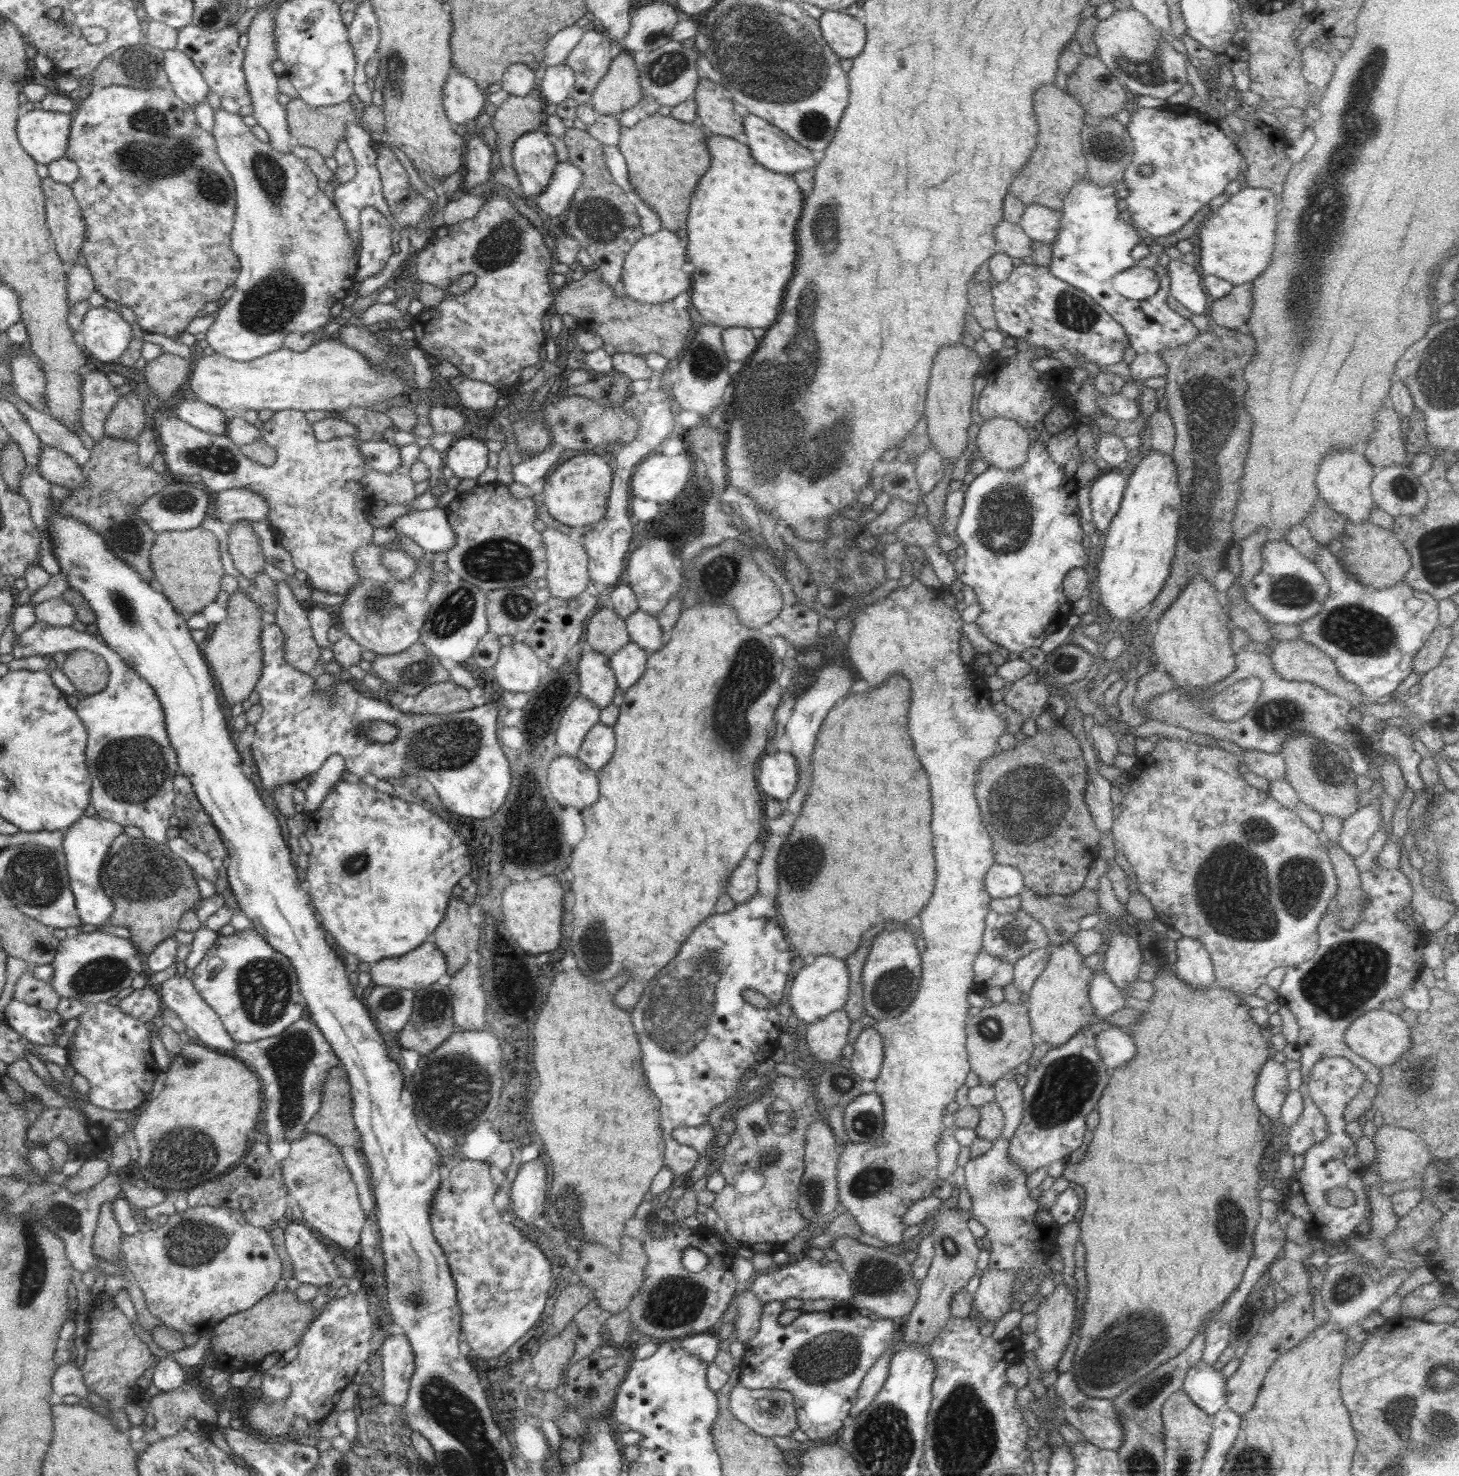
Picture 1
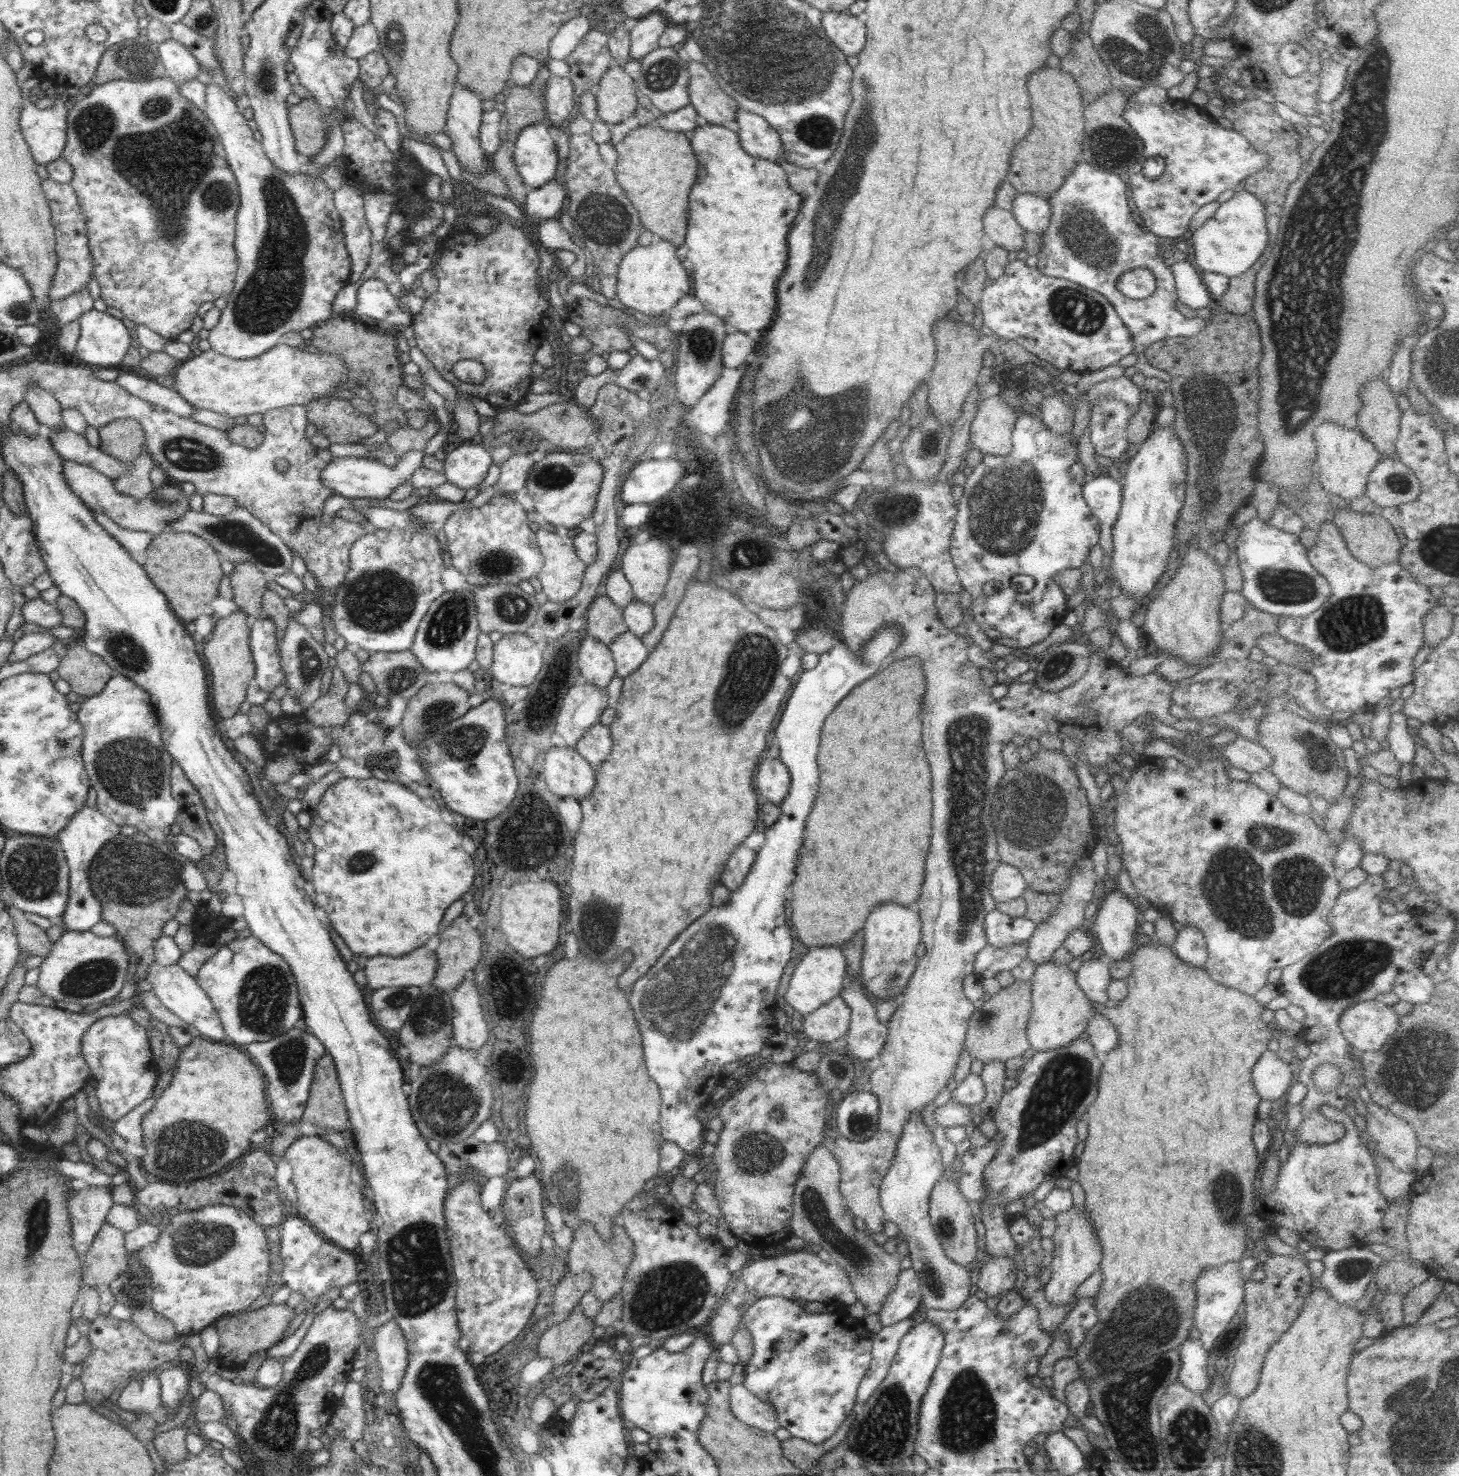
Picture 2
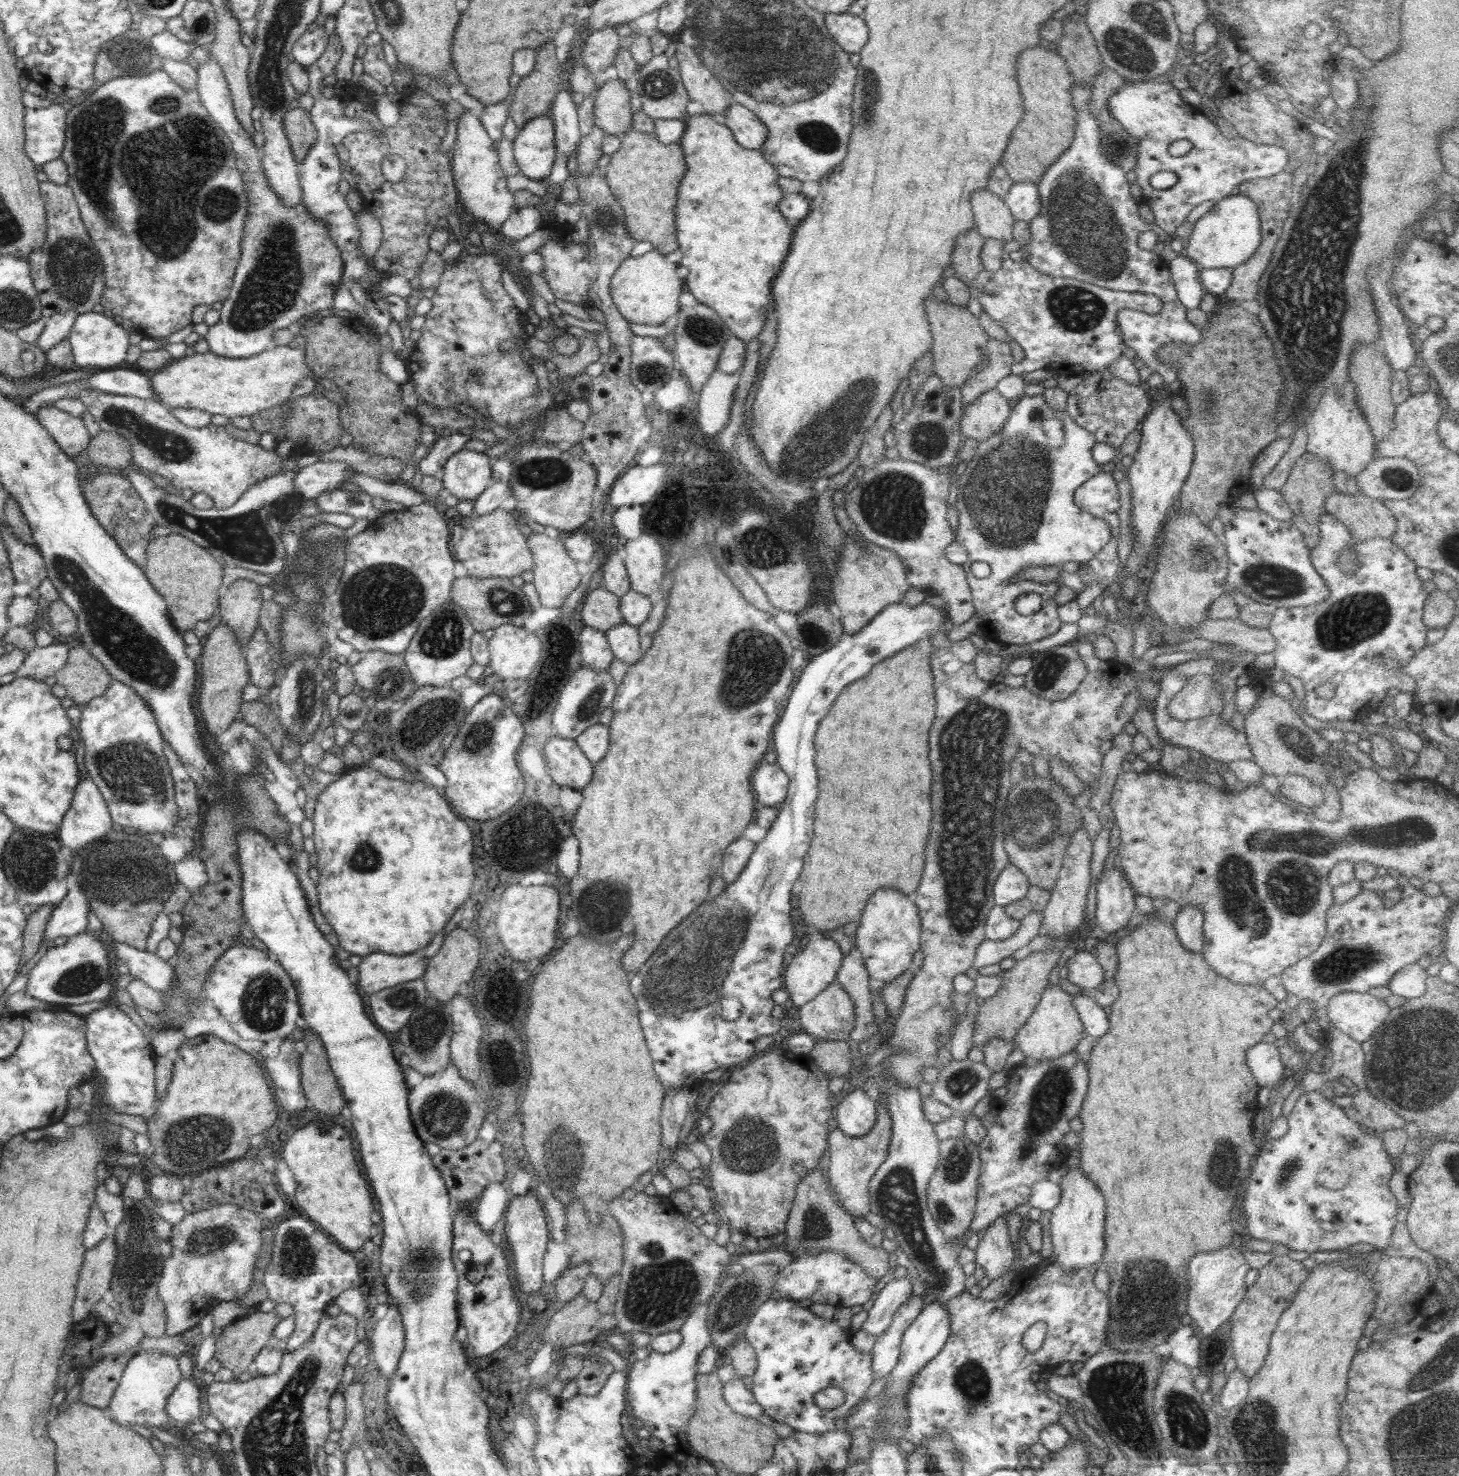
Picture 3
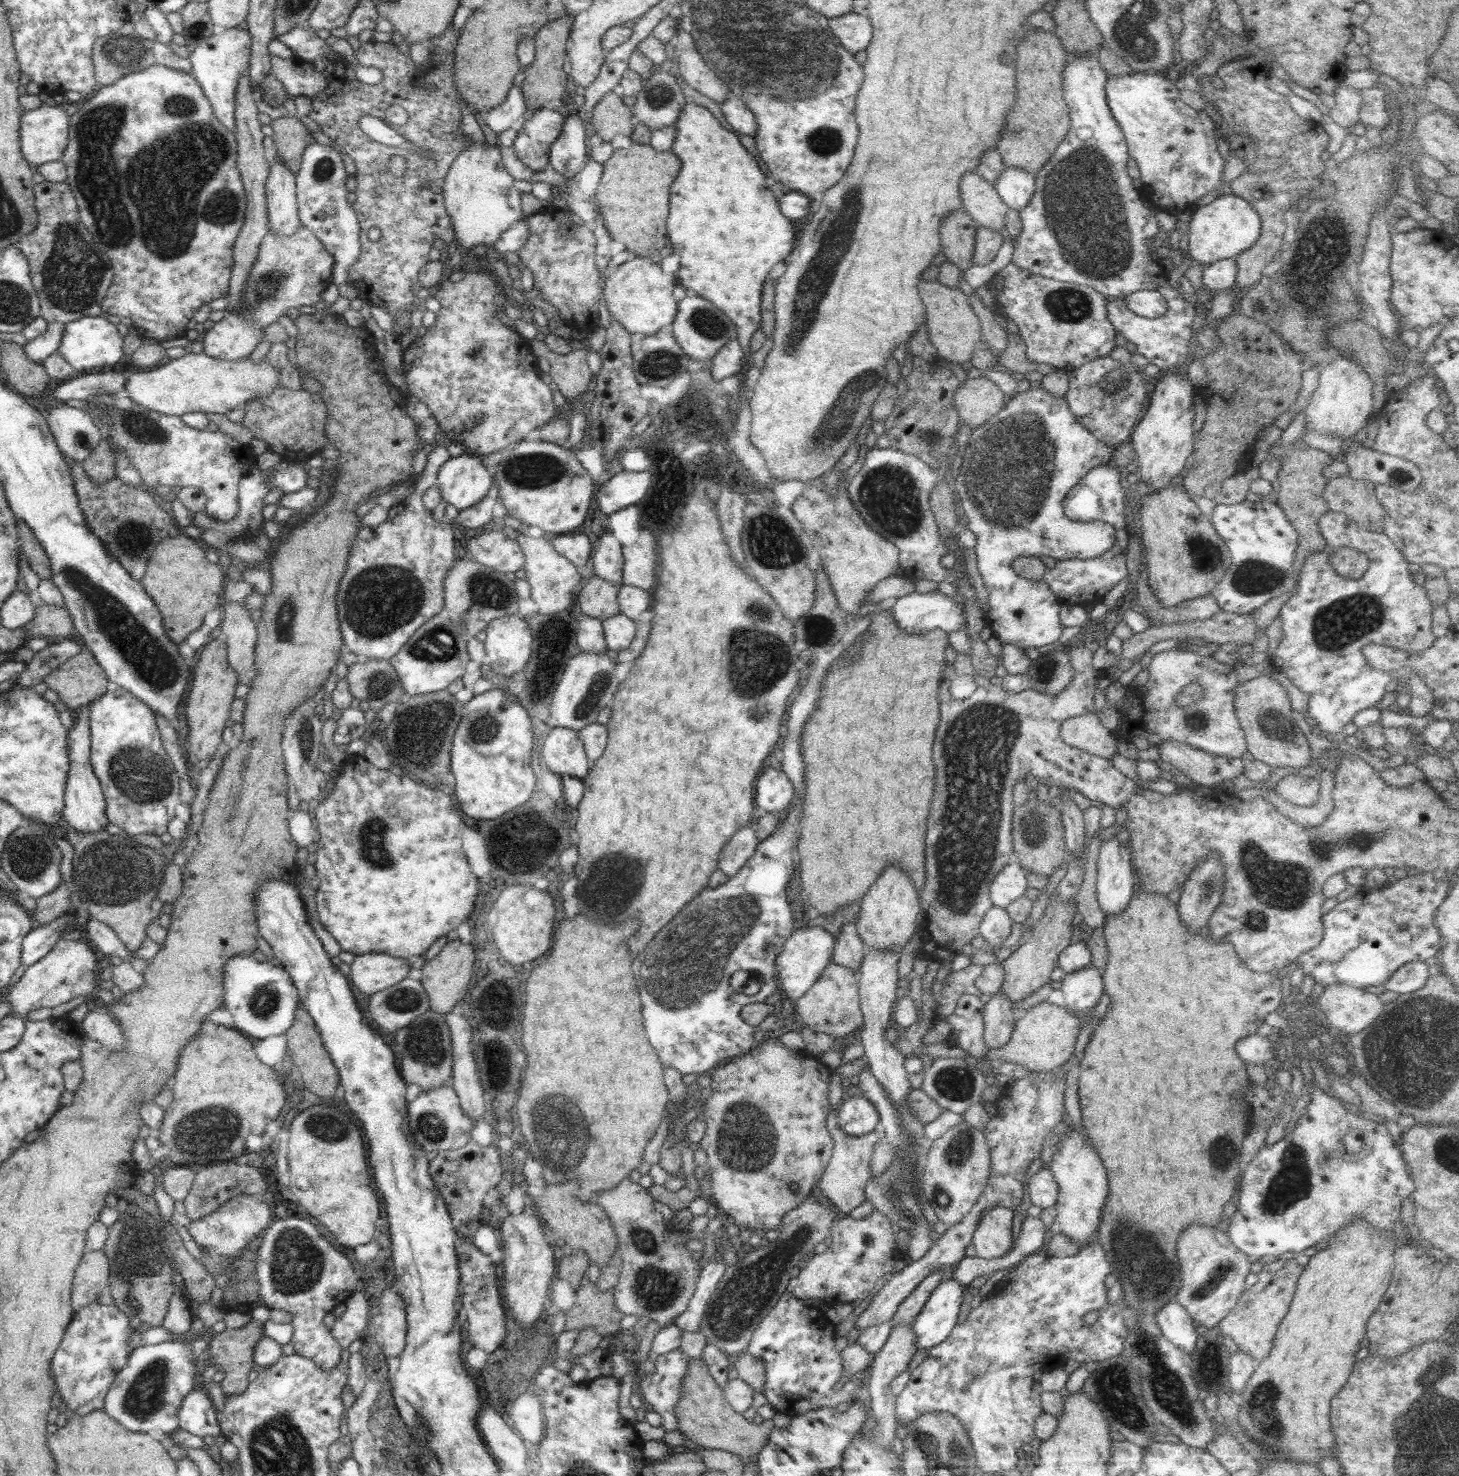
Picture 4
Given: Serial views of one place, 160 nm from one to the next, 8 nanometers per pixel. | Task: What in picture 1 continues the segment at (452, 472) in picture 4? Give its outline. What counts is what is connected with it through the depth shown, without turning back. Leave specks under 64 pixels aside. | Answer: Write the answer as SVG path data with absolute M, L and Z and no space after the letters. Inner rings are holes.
M459 438L446 452L446 466L458 478L478 478L488 464L491 446L483 439Z

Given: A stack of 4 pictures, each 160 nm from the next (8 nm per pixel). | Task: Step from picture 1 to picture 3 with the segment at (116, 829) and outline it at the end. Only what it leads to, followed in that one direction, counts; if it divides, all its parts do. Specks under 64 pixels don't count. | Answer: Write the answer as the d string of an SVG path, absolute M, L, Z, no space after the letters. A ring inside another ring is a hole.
M82 777L75 788L71 807L60 825L61 845L72 854L112 831L111 814L106 801L92 778ZM72 882L71 890L62 899L48 920L43 940L52 942L58 936L71 937L84 933L88 926L88 914L92 913L88 899L77 891L77 886Z

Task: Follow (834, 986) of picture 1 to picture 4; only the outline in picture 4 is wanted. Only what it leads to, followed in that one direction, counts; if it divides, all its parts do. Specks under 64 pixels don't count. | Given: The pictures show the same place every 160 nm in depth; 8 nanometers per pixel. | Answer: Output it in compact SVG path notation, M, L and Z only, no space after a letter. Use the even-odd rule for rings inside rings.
M810 926L792 931L775 960L778 979L788 998L798 1000L816 984L816 980L824 974L823 970L833 960L834 943L835 936L820 927Z

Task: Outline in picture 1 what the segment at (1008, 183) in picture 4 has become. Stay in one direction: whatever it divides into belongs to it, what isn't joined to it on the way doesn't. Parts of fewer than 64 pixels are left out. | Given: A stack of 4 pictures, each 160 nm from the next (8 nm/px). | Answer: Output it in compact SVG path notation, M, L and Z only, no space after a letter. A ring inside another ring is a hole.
M1041 204L1025 205L1019 225L1032 241L1052 244L1060 228L1061 211Z

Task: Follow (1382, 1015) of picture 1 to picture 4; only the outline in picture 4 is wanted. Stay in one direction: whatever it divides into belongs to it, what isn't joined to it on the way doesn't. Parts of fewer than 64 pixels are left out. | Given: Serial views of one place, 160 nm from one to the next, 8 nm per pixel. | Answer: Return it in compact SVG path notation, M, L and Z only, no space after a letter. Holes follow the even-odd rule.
M1332 984L1324 988L1317 1002L1326 1022L1336 1031L1348 1034L1368 1028L1384 1008L1377 995L1346 984Z

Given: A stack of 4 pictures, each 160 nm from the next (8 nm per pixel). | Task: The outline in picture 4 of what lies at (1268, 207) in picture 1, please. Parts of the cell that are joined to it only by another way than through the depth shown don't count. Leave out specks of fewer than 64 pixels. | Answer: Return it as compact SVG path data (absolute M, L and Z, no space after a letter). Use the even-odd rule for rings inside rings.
M1225 192L1204 206L1192 209L1189 223L1189 254L1201 264L1217 260L1239 258L1242 251L1250 248L1261 235L1261 218L1252 205L1243 198Z

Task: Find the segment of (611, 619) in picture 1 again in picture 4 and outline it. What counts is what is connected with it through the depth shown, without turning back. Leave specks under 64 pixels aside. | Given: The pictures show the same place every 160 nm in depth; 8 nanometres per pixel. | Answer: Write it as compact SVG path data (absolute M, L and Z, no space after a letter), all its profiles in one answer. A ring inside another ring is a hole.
M593 575L577 596L581 614L601 620L619 613L617 596L619 587L616 583L608 582Z

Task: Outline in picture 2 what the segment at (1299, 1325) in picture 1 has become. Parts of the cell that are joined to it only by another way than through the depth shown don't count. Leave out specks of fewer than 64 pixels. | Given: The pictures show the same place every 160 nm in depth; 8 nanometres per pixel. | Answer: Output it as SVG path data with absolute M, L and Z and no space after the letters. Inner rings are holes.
M1270 1254L1270 1258L1262 1266L1265 1278L1261 1281L1247 1280L1245 1283L1246 1333L1242 1344L1236 1348L1223 1390L1239 1400L1245 1399L1256 1390L1268 1350L1276 1344L1280 1336L1284 1336L1284 1332L1288 1332L1288 1328L1292 1328L1305 1298L1312 1290L1311 1282L1314 1280L1308 1271L1308 1263L1298 1257Z

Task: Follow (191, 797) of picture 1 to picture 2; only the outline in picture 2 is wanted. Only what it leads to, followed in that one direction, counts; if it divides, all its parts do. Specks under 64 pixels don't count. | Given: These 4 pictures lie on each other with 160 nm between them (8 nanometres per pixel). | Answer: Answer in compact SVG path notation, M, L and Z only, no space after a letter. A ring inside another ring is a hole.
M176 761L172 763L170 780L171 795L180 808L176 822L180 825L181 833L196 840L205 852L213 854L217 837L206 818L203 800L197 788L186 778L185 772Z

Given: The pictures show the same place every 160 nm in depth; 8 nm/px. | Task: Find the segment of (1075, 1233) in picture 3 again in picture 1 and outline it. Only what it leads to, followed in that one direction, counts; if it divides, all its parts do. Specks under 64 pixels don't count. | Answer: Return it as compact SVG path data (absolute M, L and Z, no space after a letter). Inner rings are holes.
M1066 1283L1056 1285L1054 1291L1041 1299L1035 1316L1038 1317L1036 1337L1040 1346L1034 1350L1040 1365L1040 1378L1057 1364L1066 1352L1073 1334L1076 1315L1075 1296Z

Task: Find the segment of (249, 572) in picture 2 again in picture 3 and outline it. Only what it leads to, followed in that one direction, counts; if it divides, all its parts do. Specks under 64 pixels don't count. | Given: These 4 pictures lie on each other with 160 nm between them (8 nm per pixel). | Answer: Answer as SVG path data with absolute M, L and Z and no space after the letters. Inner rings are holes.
M238 579L229 584L219 597L222 619L220 625L229 626L243 649L259 626L264 599L260 585L248 579Z

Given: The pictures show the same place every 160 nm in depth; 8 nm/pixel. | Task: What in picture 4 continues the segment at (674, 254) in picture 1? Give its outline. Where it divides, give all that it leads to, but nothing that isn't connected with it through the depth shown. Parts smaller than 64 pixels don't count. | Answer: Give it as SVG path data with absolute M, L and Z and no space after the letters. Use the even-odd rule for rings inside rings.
M632 256L621 264L616 272L608 274L603 283L602 301L611 316L634 337L653 335L663 326L671 324L676 316L677 302L672 290L677 284L678 278L665 273L660 263L652 262L643 256Z

